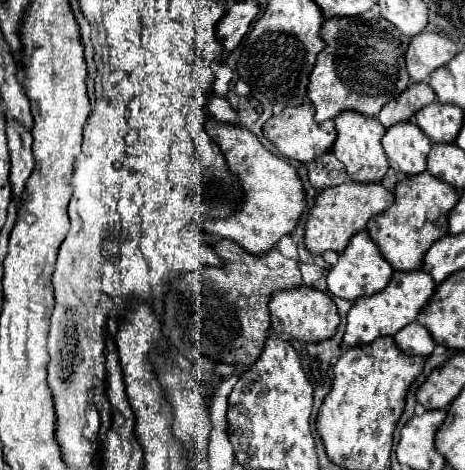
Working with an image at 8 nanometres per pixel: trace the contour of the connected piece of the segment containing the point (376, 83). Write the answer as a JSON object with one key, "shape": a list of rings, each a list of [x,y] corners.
{"shape":[[[335,16],[323,22],[321,38],[327,46],[319,52],[309,78],[307,98],[315,106],[315,120],[325,122],[343,110],[377,116],[383,104],[401,94],[411,78],[405,70],[409,38],[381,16]]]}

